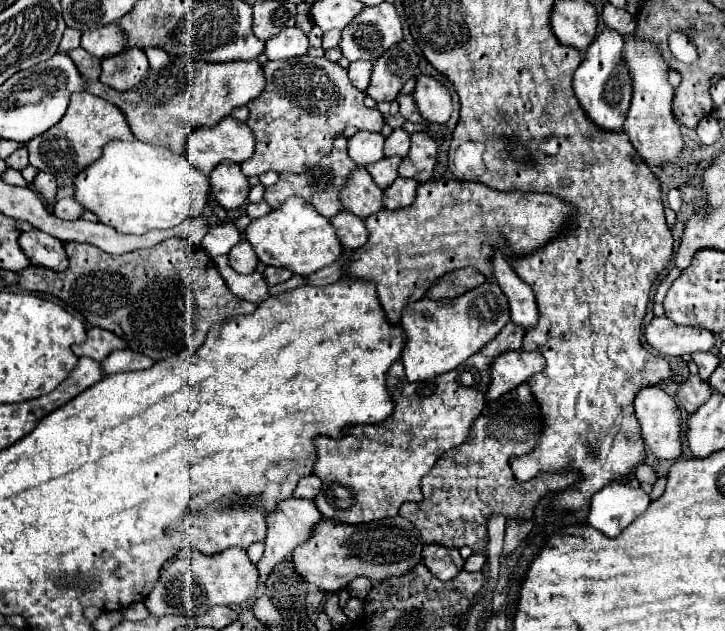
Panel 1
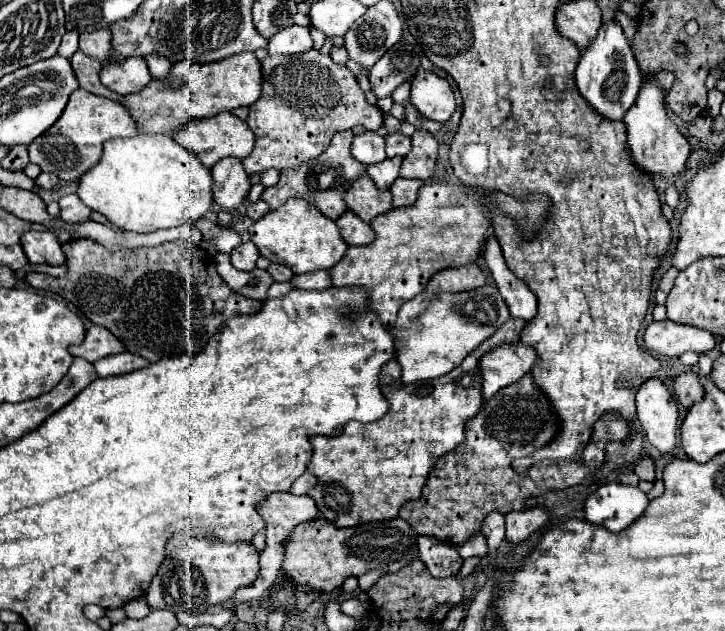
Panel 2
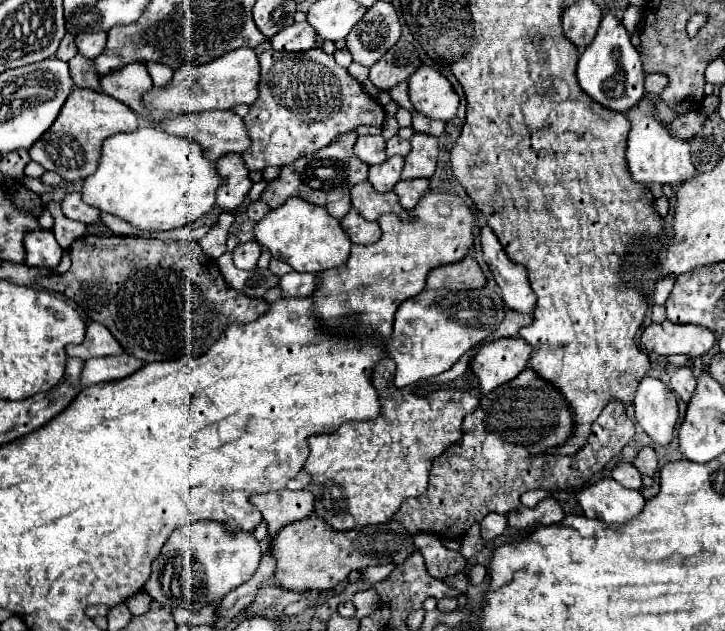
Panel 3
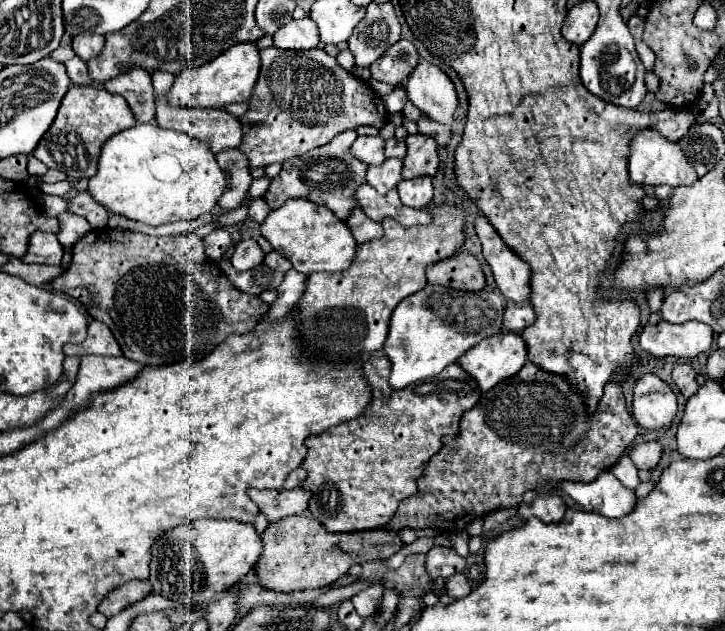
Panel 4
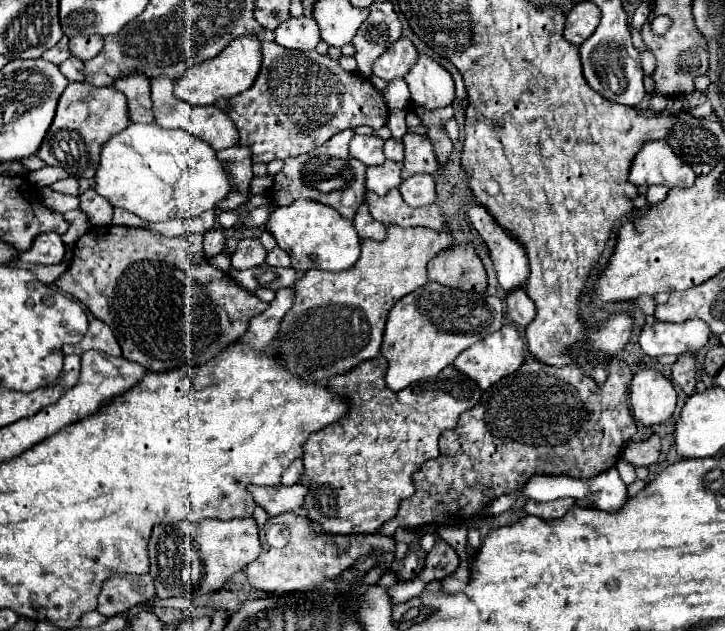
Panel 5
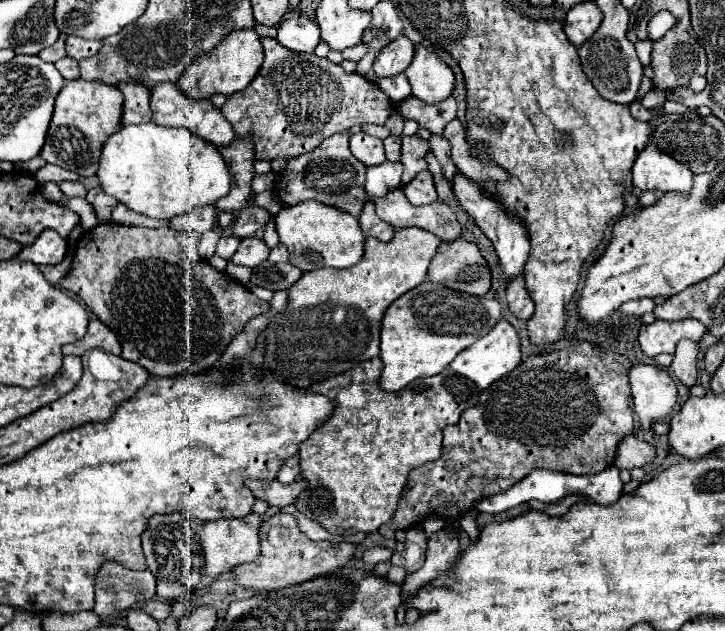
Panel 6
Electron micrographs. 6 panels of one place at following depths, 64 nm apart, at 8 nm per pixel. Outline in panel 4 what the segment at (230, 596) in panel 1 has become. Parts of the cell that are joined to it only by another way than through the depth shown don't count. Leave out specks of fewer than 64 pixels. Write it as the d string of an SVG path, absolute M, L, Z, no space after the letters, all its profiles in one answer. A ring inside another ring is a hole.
M200 518L172 528L160 542L154 542L148 582L154 594L192 608L202 608L216 594L240 584L240 580L254 570L260 554L262 540L252 524Z

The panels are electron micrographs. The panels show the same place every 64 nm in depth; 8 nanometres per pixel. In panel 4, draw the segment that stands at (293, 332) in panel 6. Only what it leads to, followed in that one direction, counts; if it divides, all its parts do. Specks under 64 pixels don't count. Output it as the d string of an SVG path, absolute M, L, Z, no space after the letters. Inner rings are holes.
M430 204L428 210L432 214L428 226L404 228L392 218L382 220L384 236L360 244L348 270L308 276L306 294L296 304L296 320L312 352L356 358L382 348L394 308L402 298L426 286L426 266L454 256L464 246L464 212L454 204Z

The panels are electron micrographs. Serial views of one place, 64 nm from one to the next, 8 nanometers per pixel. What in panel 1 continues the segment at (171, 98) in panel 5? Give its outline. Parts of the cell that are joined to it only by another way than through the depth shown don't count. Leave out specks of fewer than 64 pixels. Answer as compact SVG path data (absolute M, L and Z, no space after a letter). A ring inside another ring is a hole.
M146 48L146 56L148 56L148 62L150 62L150 68L154 68L154 70L164 68L166 62L170 60L168 54L162 48ZM226 116L214 128L200 128L188 140L188 160L206 176L224 160L242 164L252 154L252 130L232 116Z

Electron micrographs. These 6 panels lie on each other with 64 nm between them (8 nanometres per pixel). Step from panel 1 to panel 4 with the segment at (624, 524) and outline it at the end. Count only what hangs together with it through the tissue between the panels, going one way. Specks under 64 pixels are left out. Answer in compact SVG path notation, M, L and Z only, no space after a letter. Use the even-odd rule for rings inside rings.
M610 470L602 472L590 484L566 482L558 486L558 490L574 498L586 512L598 512L606 518L622 518L630 514L638 502L634 490L622 486Z

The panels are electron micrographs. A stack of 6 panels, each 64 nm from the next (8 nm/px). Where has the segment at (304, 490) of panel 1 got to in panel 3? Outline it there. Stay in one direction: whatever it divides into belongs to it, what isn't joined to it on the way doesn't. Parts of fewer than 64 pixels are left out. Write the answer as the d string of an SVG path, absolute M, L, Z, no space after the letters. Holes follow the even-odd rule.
M300 472L294 480L290 480L290 484L288 484L288 490L304 490L308 484L312 482L312 478L310 478L310 474L308 472Z

